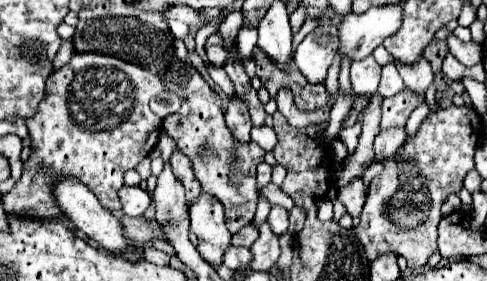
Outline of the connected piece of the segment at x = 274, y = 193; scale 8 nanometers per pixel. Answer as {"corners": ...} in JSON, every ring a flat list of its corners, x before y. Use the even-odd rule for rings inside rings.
{"corners":[[268,184,264,190,264,196,270,200,270,204,280,204,280,206,284,206,286,210,292,210,292,206,294,206,294,202,288,194,284,194,276,184]]}

